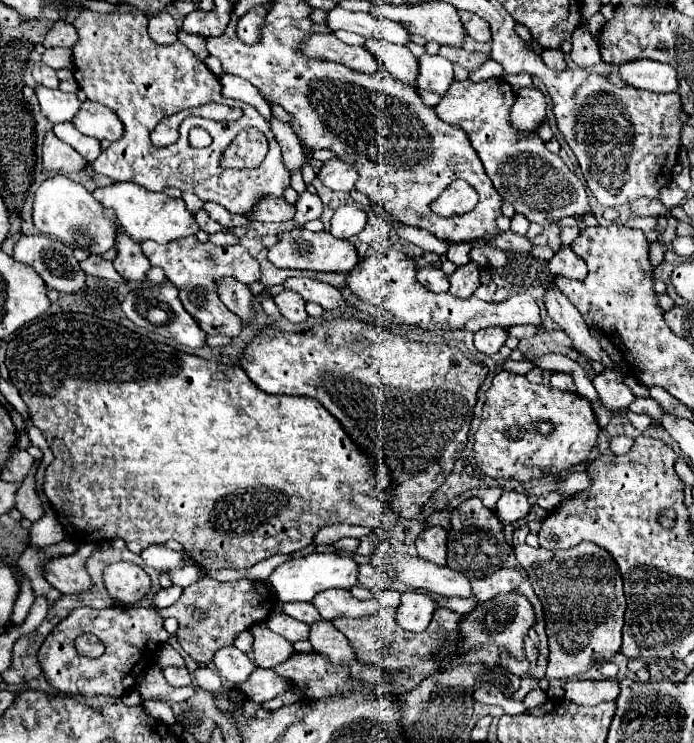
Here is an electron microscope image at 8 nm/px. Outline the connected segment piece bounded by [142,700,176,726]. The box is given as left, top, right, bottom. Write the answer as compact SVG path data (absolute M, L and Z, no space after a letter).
M152 700L152 702L144 702L142 706L144 706L144 710L146 710L150 716L154 716L154 718L158 718L158 720L170 724L170 726L176 724L176 718L174 718L174 714L172 714L170 704L166 704L166 702L158 702L158 700Z

